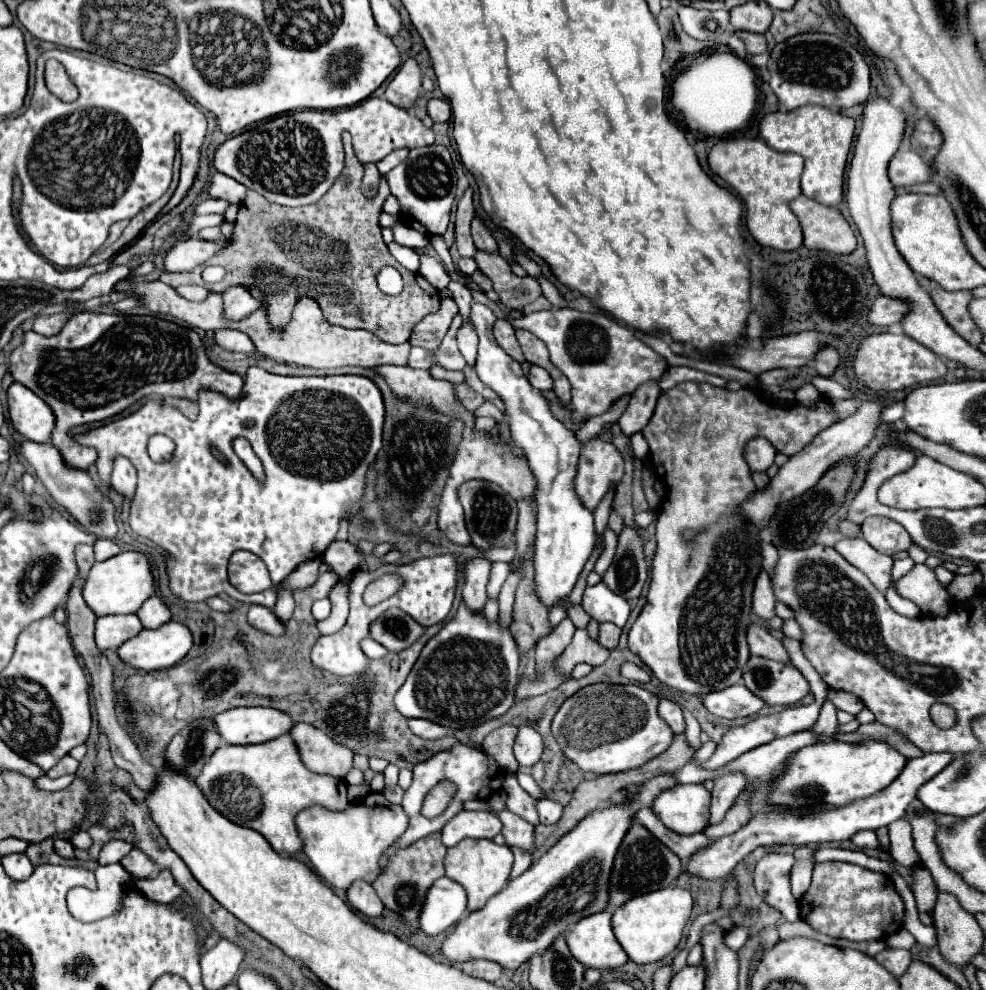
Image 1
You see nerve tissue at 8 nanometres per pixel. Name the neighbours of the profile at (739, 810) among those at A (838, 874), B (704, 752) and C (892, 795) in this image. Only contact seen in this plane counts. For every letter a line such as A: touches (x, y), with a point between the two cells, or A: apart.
A: apart
B: apart
C: touches (735, 831)

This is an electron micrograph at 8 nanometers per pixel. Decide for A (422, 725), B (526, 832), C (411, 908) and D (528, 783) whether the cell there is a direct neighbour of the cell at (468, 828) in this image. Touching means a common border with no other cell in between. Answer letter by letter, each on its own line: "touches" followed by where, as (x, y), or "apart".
A: apart
B: touches (501, 823)
C: touches (442, 841)
D: apart

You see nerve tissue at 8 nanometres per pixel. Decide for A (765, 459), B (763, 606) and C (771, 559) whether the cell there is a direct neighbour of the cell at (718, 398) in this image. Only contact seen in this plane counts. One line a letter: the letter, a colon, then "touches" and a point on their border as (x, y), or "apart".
A: touches (746, 446)
B: touches (752, 591)
C: touches (761, 554)

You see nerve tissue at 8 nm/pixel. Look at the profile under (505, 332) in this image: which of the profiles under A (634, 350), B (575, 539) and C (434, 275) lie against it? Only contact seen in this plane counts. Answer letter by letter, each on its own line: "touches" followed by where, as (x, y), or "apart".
A: touches (508, 322)
B: touches (501, 347)
C: apart

